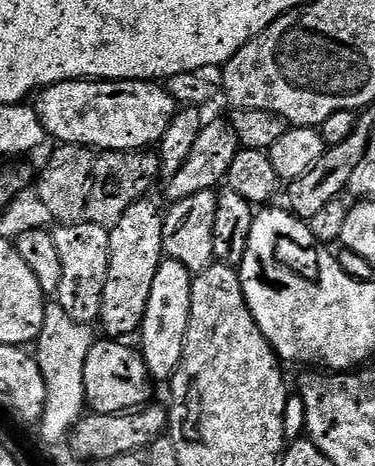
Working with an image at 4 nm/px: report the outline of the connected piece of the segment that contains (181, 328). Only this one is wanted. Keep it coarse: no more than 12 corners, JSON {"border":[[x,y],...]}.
{"border":[[163,259],[142,319],[140,351],[155,381],[182,364],[192,273]]}

